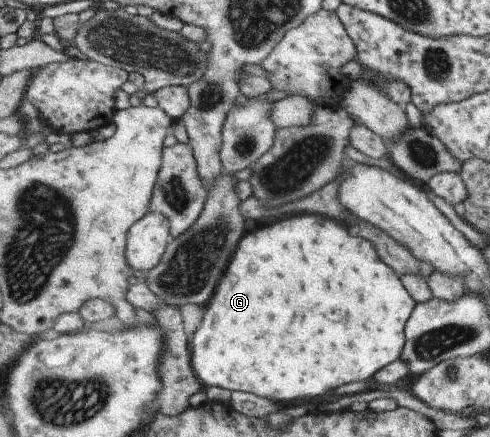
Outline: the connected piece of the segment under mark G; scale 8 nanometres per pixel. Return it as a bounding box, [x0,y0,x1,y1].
[192,214,417,402]

